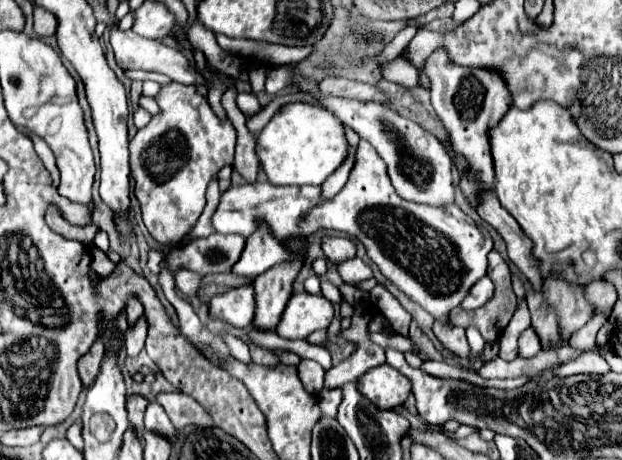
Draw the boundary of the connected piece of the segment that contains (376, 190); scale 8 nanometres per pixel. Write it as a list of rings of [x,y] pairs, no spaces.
[[[365,139],[359,141],[357,165],[353,167],[349,181],[331,201],[321,199],[321,187],[277,187],[261,179],[251,185],[247,183],[227,189],[221,195],[217,213],[213,215],[213,227],[217,233],[237,233],[249,237],[255,232],[257,219],[263,219],[271,227],[271,231],[275,231],[277,239],[283,239],[287,235],[307,237],[311,233],[317,233],[319,229],[339,229],[355,237],[363,243],[367,255],[385,275],[385,279],[389,279],[411,301],[419,303],[425,311],[429,311],[443,323],[447,323],[449,311],[461,305],[467,291],[477,283],[477,279],[487,275],[487,253],[493,249],[489,231],[481,223],[475,223],[469,215],[465,215],[457,205],[443,207],[443,211],[439,211],[435,207],[421,207],[417,203],[399,199],[399,195],[395,195],[395,189],[391,187],[387,165]]]

